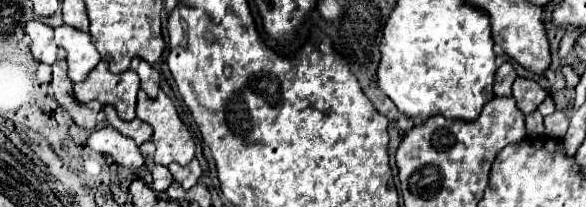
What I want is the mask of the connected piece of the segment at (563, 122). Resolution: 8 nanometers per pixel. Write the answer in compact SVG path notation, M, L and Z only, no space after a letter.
M555 111L545 117L545 133L555 139L561 139L567 133L567 127L569 127L569 117L561 111Z

